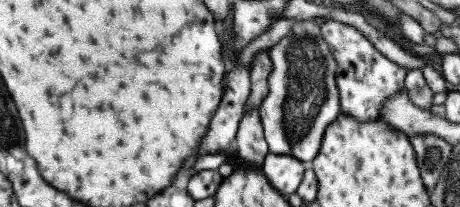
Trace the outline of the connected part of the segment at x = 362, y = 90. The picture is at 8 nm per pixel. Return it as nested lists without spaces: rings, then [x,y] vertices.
[[[324,19],[320,23],[324,40],[331,48],[338,68],[336,84],[339,90],[341,112],[360,122],[381,120],[384,102],[405,88],[408,70],[388,60],[376,47],[353,26],[337,20]]]

